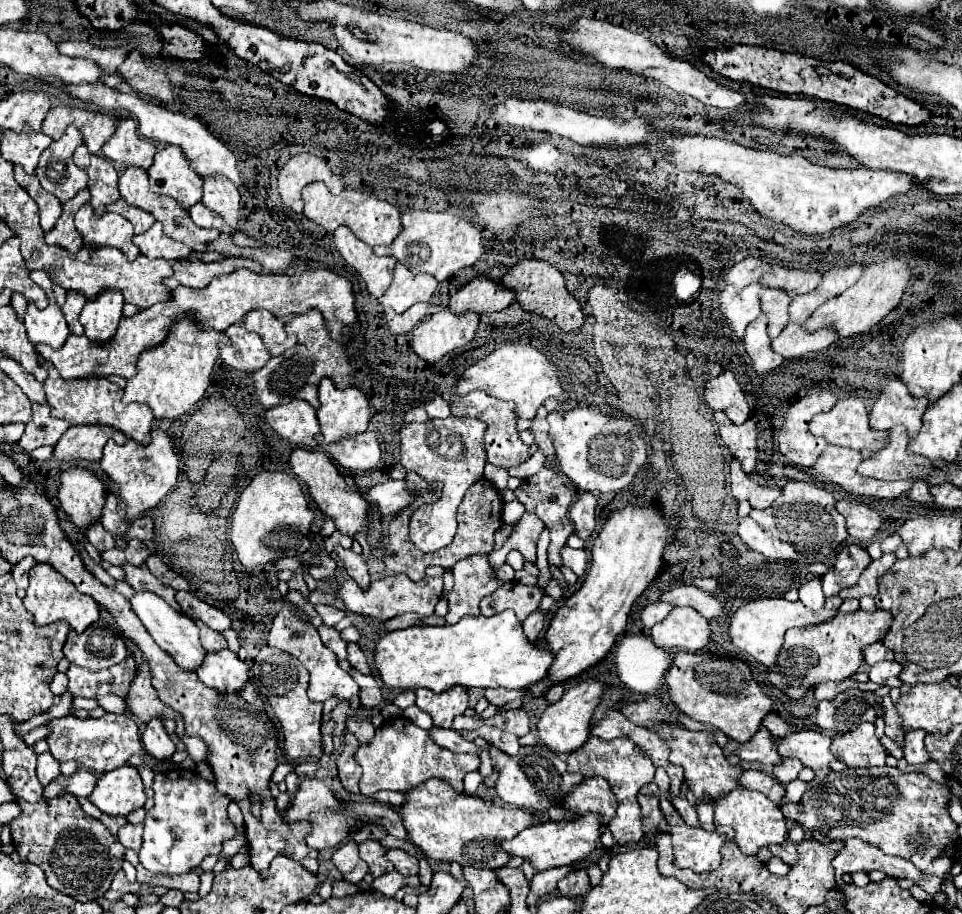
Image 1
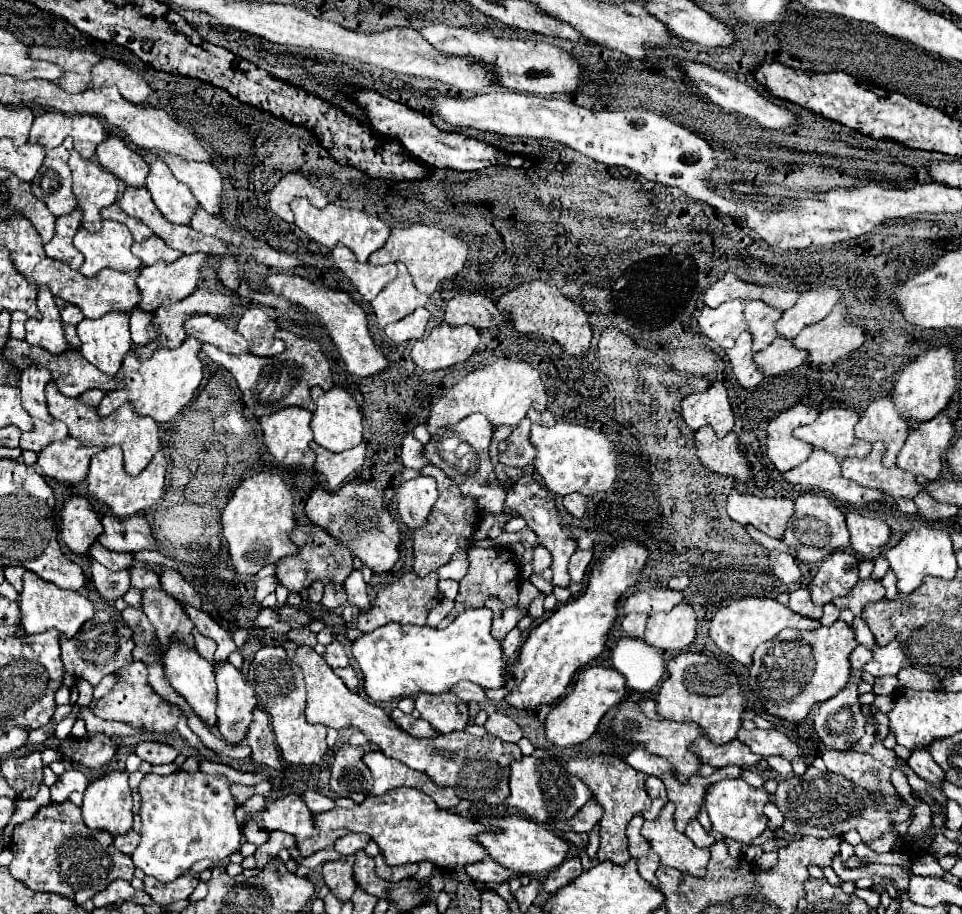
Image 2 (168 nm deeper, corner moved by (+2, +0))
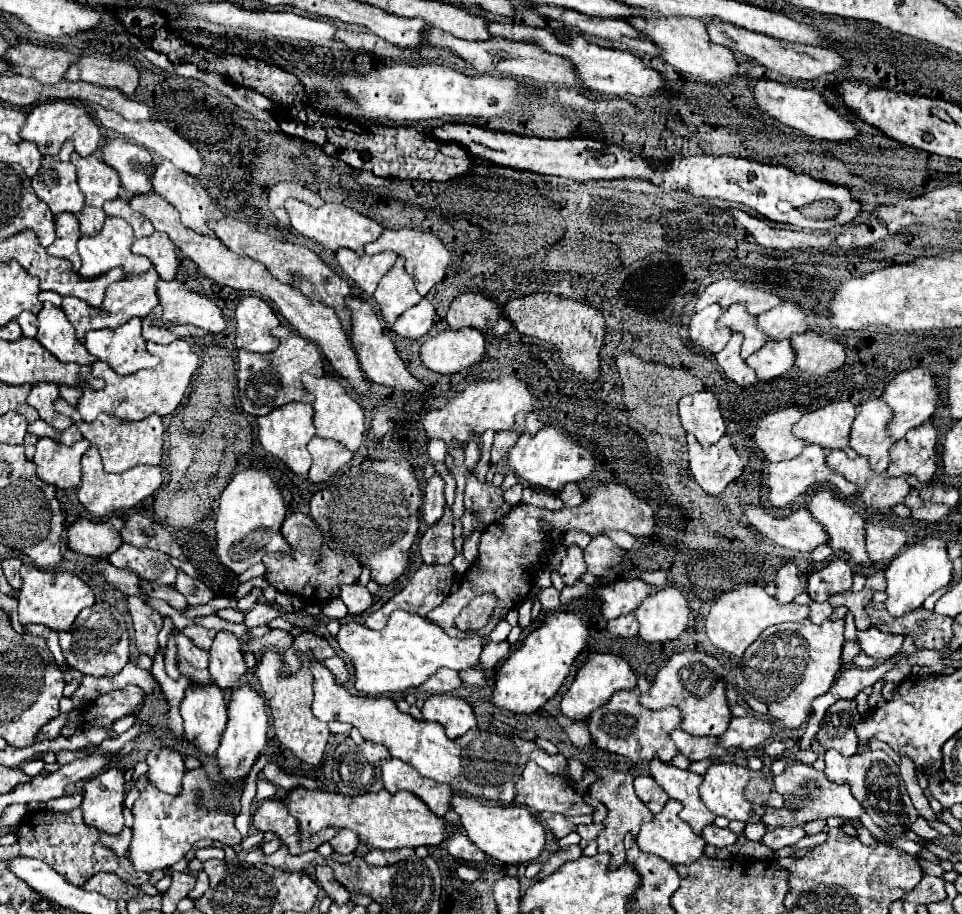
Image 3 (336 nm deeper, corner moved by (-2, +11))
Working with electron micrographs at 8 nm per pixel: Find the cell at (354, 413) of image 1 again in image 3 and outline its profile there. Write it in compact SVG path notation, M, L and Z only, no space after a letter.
M304 377L304 387L316 395L314 401L314 425L316 425L316 435L322 439L334 439L338 443L344 443L350 451L356 451L362 443L362 433L364 433L364 411L362 407L346 393L346 389L332 377Z

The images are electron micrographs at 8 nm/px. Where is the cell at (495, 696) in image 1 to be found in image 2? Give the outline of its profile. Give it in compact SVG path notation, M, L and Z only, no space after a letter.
M460 682L460 684L454 684L450 688L450 692L454 692L460 700L464 700L466 704L470 702L482 702L486 700L486 694L484 694L484 688L476 686L476 684L468 684L468 682Z

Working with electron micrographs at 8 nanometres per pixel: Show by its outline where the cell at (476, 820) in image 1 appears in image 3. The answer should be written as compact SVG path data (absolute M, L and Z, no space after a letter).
M296 787L286 795L286 805L290 813L298 819L302 837L310 837L324 827L336 827L336 829L352 829L360 835L360 841L366 843L370 849L400 849L400 847L436 847L446 841L448 837L448 823L444 817L432 815L428 807L424 807L424 801L420 801L414 793L400 791L390 795L386 789L376 793L364 793L356 797L340 795L340 793L328 793L328 791L310 791L304 787Z

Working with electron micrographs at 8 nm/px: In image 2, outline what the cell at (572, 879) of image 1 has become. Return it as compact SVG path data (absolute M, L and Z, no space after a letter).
M566 858L564 864L560 864L558 868L554 868L548 878L544 880L542 888L548 894L554 894L558 888L562 888L564 884L570 884L574 878L578 878L582 874L582 864L580 858Z

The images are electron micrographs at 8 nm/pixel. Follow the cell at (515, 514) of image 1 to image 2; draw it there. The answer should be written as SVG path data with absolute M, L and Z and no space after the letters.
M472 414L452 428L440 428L440 432L436 432L436 436L432 436L428 446L424 448L424 454L430 464L442 468L460 486L464 496L474 496L480 510L497 515L504 510L506 486L502 486L502 482L496 478L494 464L488 456L488 438L492 438L492 428L488 426L486 416Z

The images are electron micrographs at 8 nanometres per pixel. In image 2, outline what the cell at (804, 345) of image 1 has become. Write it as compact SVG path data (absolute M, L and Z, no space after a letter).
M776 338L766 350L754 356L754 366L764 376L778 376L798 368L804 362L804 352L792 348L792 340Z

